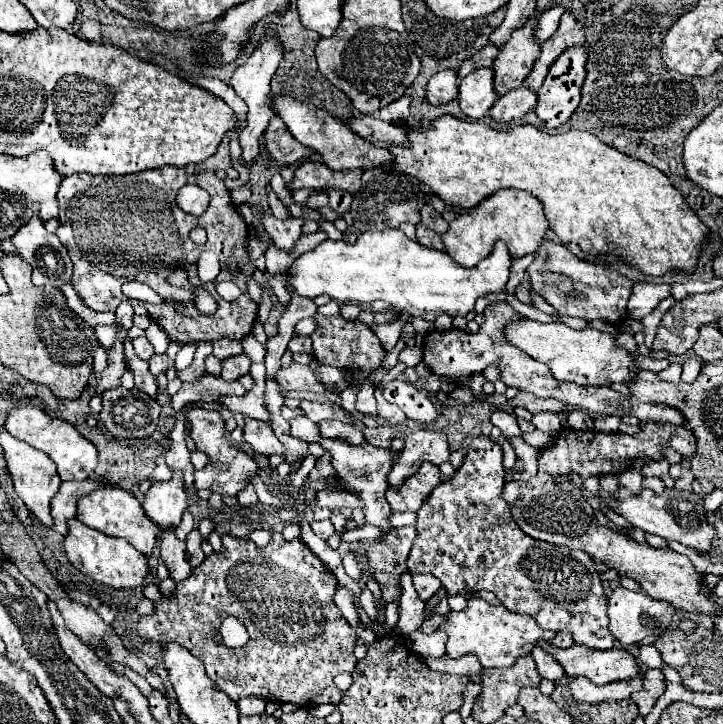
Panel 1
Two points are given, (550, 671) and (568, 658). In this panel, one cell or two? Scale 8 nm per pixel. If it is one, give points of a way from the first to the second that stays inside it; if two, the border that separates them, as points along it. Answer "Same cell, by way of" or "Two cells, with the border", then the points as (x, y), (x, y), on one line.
Two cells, with the border (535, 646), (541, 647), (542, 651), (546, 652), (546, 655), (551, 655), (552, 659), (561, 664), (562, 671), (565, 671), (567, 678)

